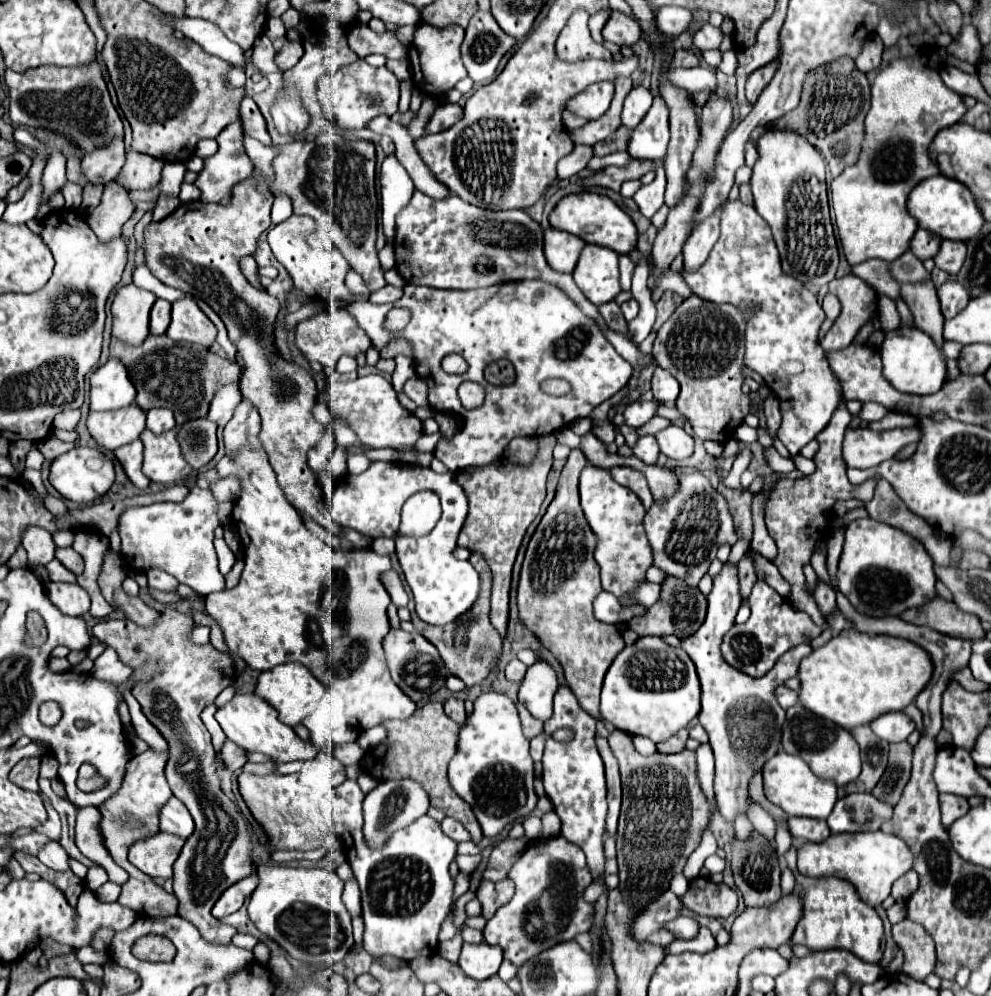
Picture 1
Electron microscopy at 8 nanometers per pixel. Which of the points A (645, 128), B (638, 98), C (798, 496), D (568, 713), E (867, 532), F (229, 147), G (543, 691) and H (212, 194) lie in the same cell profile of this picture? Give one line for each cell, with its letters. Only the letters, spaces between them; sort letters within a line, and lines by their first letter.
A
B
C
D
E
F H
G

